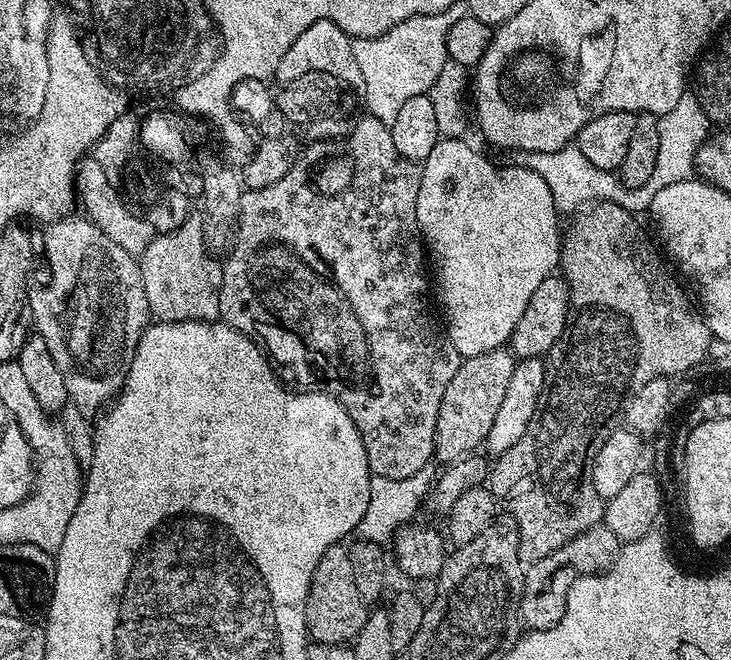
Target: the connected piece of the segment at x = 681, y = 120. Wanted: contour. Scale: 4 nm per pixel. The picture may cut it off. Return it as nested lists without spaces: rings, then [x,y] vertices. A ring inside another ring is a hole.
[[[685,94],[682,98],[678,98],[678,106],[674,106],[674,110],[670,110],[665,116],[659,117],[659,122],[658,162],[654,166],[654,174],[650,174],[650,182],[646,182],[641,188],[625,188],[616,172],[598,170],[598,166],[594,166],[594,162],[589,162],[586,154],[582,154],[582,150],[575,146],[559,148],[553,152],[525,152],[522,156],[522,164],[523,167],[534,170],[534,174],[538,174],[538,178],[542,178],[546,186],[550,186],[557,213],[576,214],[593,202],[609,200],[628,212],[640,214],[643,208],[644,211],[651,209],[654,194],[658,194],[662,186],[670,186],[674,182],[689,179],[694,145],[703,144],[710,132],[710,121],[704,115],[695,95],[692,94]],[[688,140],[693,140],[694,143],[691,144]]]

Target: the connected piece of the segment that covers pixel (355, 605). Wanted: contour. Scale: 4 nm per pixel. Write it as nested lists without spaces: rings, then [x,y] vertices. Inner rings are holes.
[[[343,543],[331,544],[326,554],[318,558],[318,566],[310,578],[310,590],[306,594],[306,626],[309,637],[318,644],[348,644],[355,641],[369,611],[369,605],[365,604],[362,594],[358,594],[358,586],[354,586],[354,569],[350,563],[348,548]]]

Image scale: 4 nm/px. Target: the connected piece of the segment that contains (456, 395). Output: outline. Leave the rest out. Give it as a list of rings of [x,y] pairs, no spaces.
[[[507,347],[461,359],[458,374],[450,378],[450,386],[446,386],[446,394],[442,394],[442,406],[438,406],[434,456],[437,461],[441,460],[441,465],[447,466],[463,456],[473,455],[479,449],[476,447],[487,441],[490,425],[494,422],[494,414],[498,414],[502,397],[506,395],[516,361],[517,357]]]

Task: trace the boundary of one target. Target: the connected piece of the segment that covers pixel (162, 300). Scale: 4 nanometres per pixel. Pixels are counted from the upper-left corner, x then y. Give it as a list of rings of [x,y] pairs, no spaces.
[[[188,214],[176,229],[172,231],[164,230],[153,235],[152,240],[146,246],[146,250],[141,252],[138,257],[148,310],[157,321],[174,324],[183,320],[212,322],[220,315],[218,298],[222,286],[222,264],[219,259],[216,261],[212,257],[213,253],[209,251],[207,242],[204,240],[204,223],[203,215],[196,214],[196,216],[193,216],[193,214]]]

